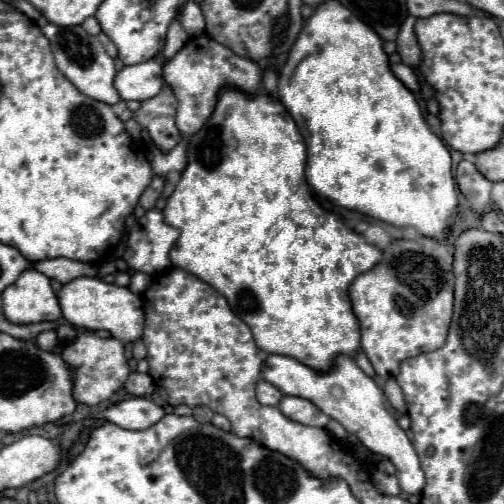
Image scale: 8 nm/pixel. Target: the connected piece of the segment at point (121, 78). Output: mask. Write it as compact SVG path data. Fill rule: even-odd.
M155 58L141 64L123 66L115 76L115 90L123 100L149 100L157 96L165 84L163 64Z

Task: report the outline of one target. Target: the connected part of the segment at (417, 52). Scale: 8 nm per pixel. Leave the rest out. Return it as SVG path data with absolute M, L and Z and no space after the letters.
M407 16L405 24L401 24L401 32L397 34L397 54L401 56L401 62L417 68L417 64L421 62L421 48L417 44L417 36L413 32L413 24L415 24L415 16Z

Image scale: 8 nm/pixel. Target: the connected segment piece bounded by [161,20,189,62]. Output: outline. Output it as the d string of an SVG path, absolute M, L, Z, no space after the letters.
M173 20L171 26L169 26L169 30L167 30L167 42L165 42L163 52L161 52L161 56L165 58L165 62L171 60L183 48L183 44L187 42L187 38L189 38L189 34L183 30L181 22Z

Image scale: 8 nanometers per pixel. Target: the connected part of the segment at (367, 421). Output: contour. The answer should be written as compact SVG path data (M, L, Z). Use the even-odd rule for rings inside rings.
M269 354L263 364L261 378L267 380L269 384L277 386L287 396L299 396L299 398L313 402L329 418L335 418L337 422L341 422L347 428L347 432L355 434L363 442L363 446L367 446L371 452L389 458L393 462L393 466L397 468L395 476L399 480L399 486L403 492L407 492L407 494L423 492L425 474L421 470L419 456L417 456L411 440L407 438L405 430L397 424L397 420L387 412L383 390L373 382L373 378L369 378L355 364L353 358L339 356L335 360L335 366L327 374L319 374L295 358Z

